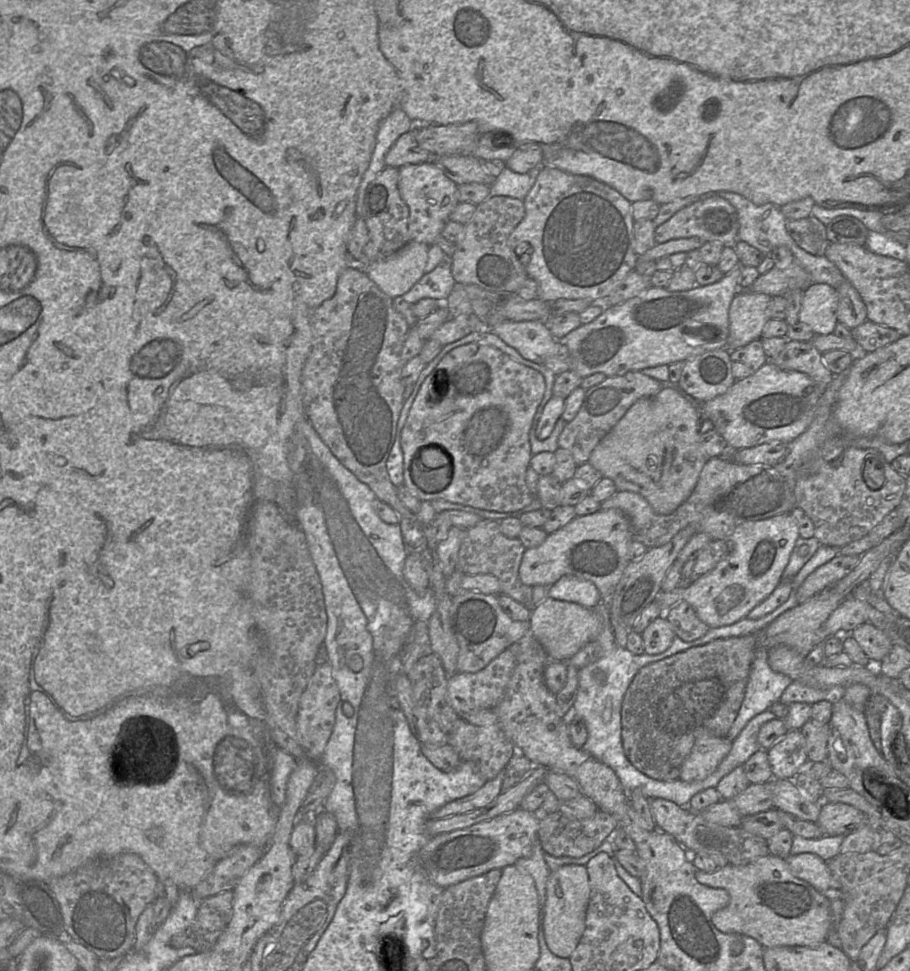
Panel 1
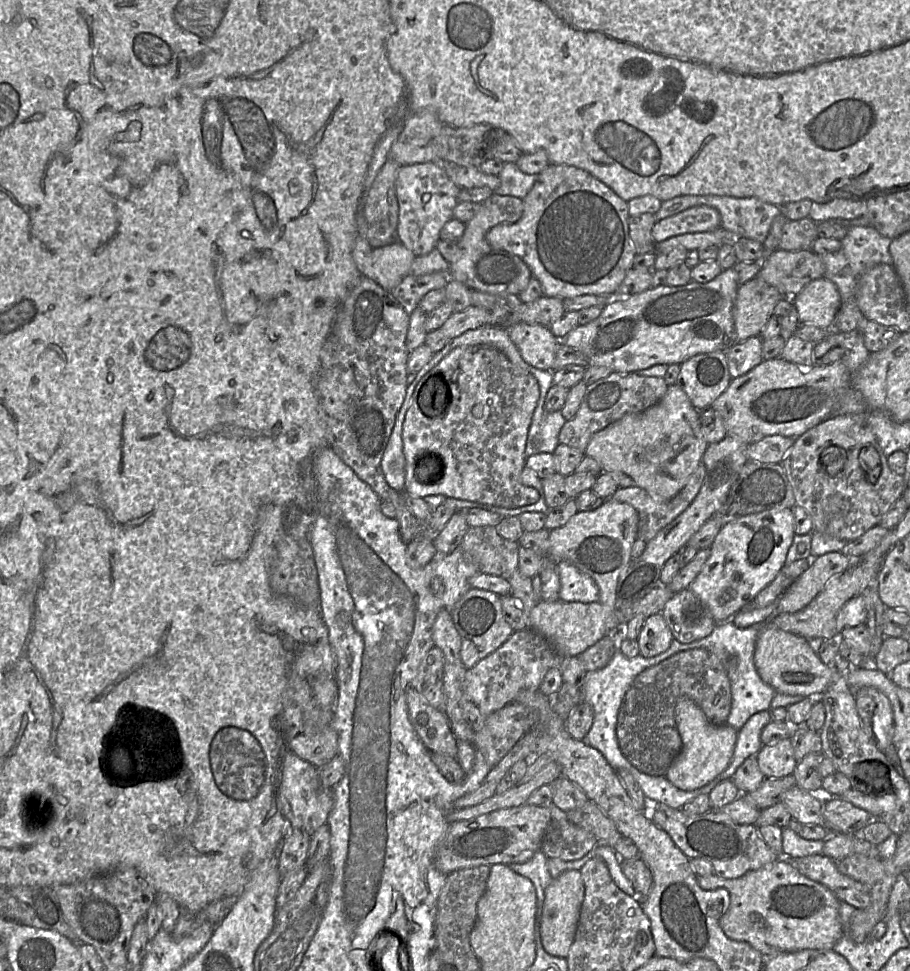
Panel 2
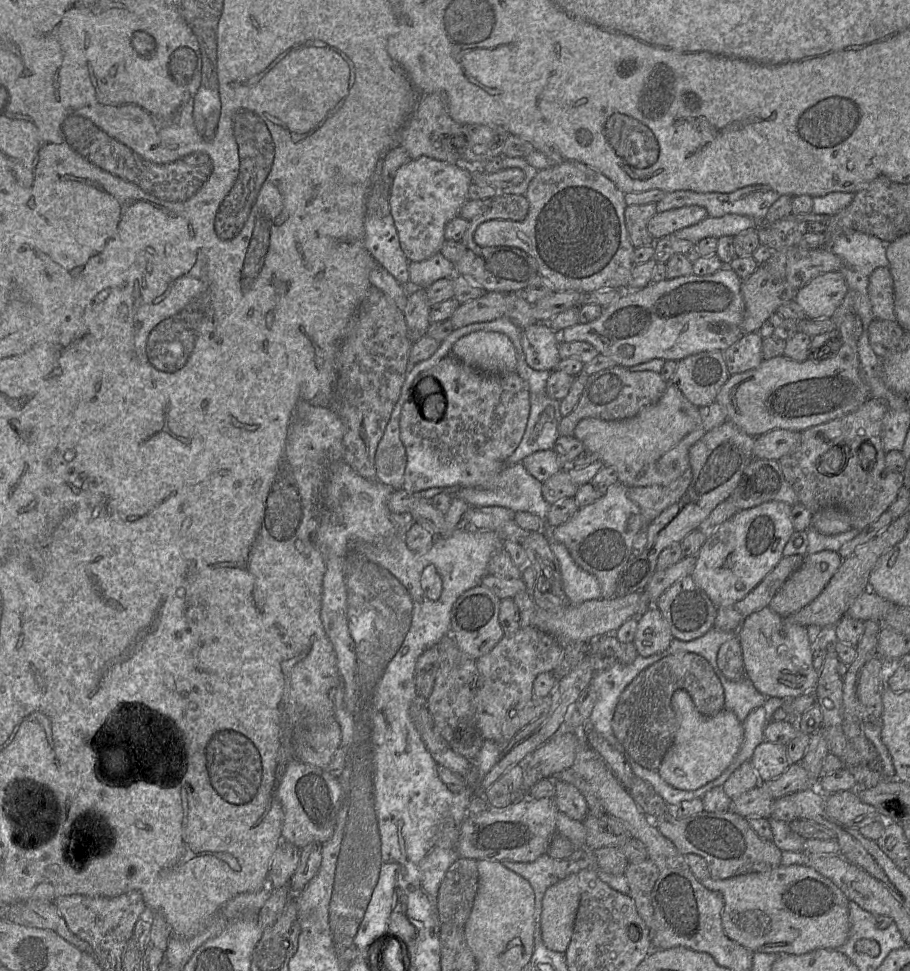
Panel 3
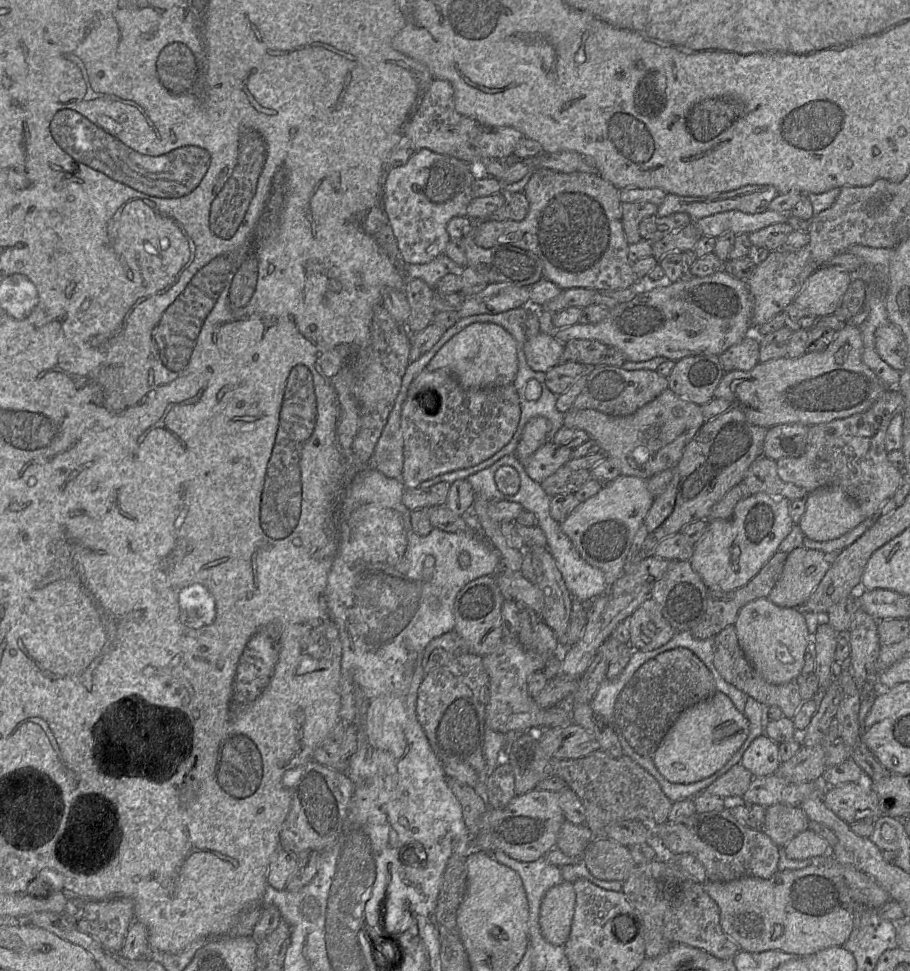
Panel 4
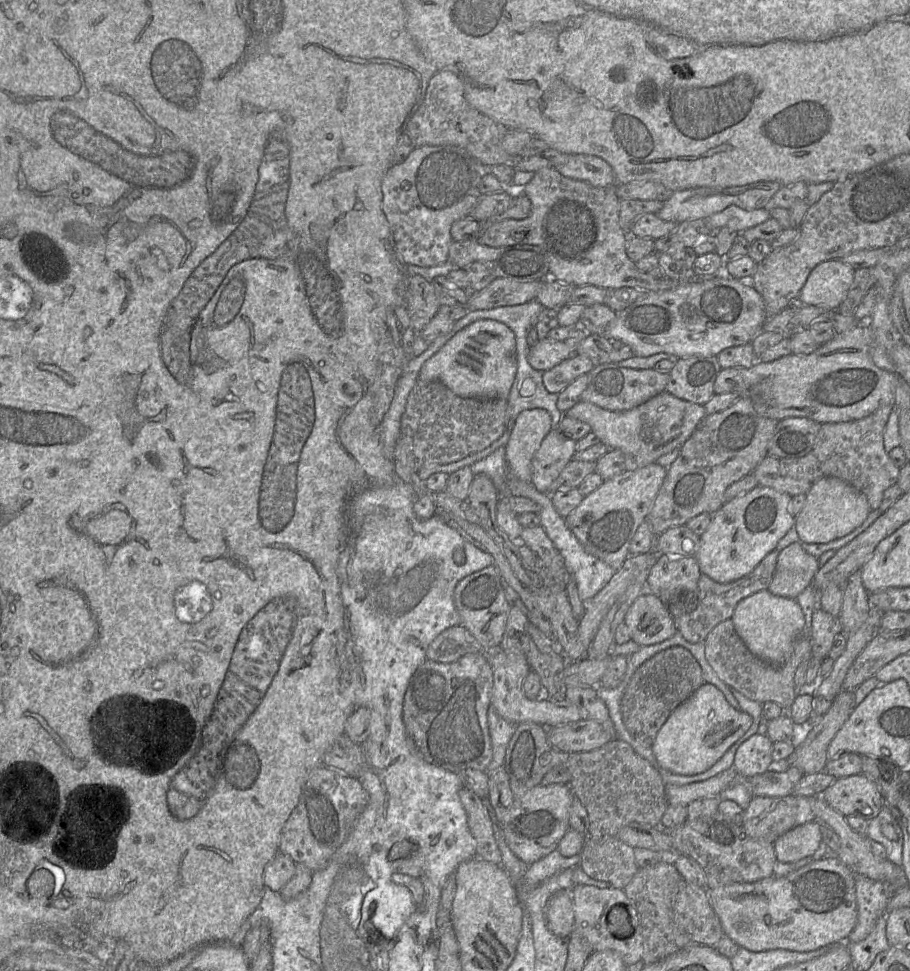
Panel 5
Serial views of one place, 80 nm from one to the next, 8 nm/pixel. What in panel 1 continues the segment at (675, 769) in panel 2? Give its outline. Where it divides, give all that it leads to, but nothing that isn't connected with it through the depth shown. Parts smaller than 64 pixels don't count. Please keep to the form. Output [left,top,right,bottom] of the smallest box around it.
[679,731,732,782]

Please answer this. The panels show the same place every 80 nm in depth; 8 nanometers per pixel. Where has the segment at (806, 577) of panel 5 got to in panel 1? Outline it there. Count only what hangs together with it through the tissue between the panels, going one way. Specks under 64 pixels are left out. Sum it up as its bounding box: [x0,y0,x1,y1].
[796,554,860,603]

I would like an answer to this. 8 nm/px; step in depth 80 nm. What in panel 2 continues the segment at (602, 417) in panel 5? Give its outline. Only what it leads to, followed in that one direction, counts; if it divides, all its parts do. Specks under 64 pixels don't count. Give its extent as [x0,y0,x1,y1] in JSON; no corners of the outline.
[585,383,708,501]

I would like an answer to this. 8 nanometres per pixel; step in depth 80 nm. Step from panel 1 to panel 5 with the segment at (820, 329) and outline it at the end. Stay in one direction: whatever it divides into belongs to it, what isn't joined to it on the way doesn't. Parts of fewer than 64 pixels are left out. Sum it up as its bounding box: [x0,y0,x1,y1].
[797,259,855,311]

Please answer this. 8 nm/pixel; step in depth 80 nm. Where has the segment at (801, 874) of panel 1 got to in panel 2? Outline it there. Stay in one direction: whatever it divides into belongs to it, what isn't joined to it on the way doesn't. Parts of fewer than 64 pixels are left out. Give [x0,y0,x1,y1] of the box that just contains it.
[791,854,870,908]

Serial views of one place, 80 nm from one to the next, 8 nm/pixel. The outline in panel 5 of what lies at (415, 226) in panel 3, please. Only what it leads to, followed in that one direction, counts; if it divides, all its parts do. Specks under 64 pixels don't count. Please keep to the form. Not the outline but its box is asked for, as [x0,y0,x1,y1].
[382,145,484,267]

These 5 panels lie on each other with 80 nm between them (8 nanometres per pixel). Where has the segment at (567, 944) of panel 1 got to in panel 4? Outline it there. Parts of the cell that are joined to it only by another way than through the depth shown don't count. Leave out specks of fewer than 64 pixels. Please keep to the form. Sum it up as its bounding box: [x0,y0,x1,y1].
[540,881,576,946]

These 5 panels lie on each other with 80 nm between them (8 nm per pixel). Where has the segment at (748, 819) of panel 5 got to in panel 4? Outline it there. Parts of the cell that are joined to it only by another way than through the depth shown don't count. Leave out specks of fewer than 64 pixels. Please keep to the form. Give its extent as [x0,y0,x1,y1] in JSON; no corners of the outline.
[761,802,809,847]

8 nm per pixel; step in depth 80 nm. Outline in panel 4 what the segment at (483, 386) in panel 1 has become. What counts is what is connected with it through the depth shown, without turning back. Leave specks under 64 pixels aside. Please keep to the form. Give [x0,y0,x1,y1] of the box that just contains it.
[401,369,521,489]

